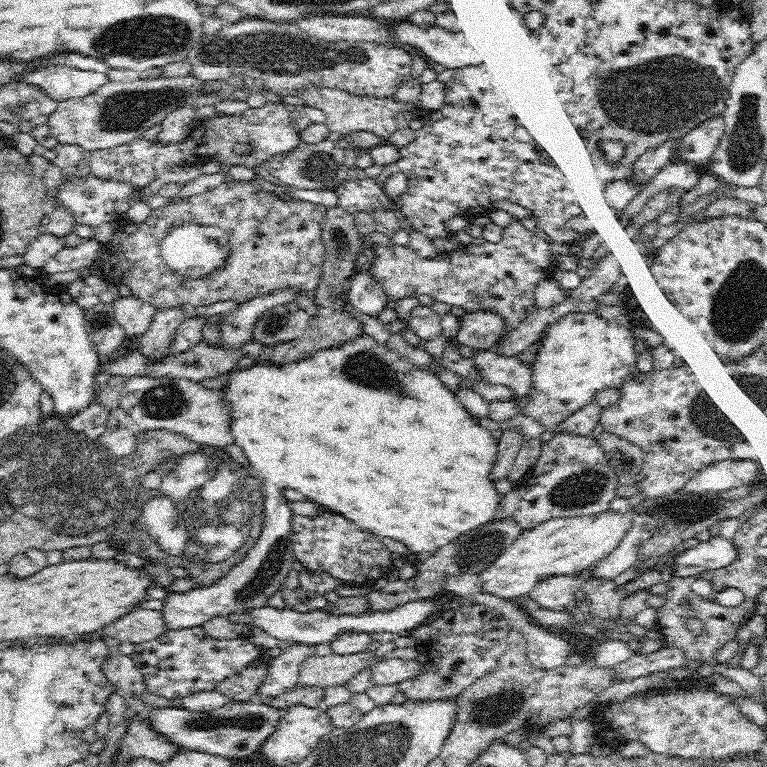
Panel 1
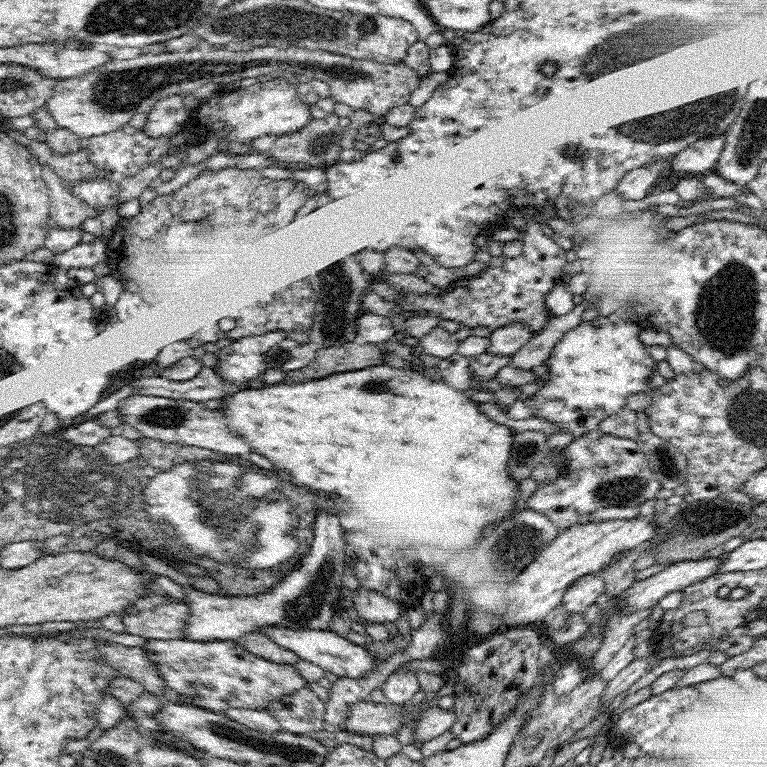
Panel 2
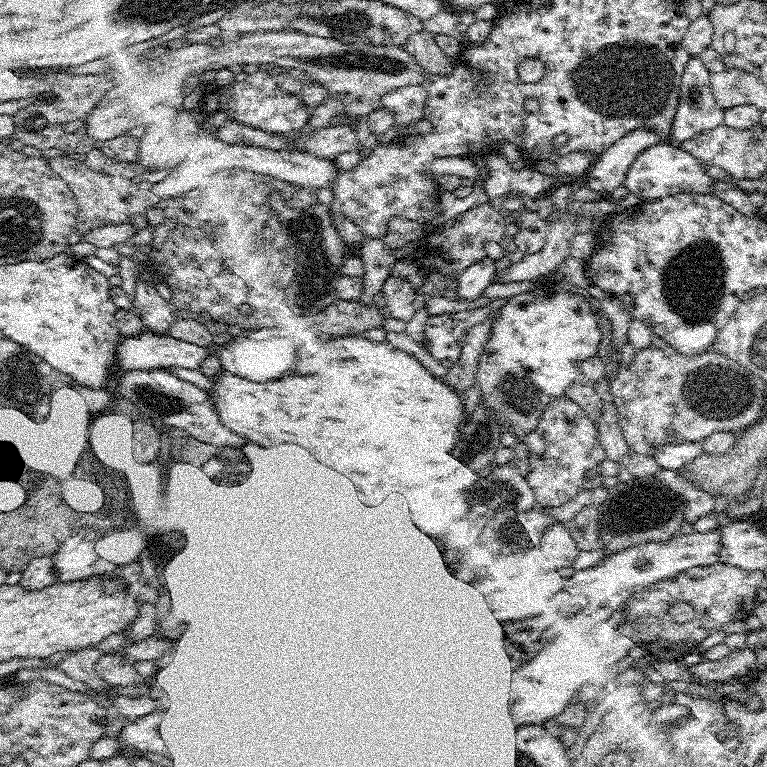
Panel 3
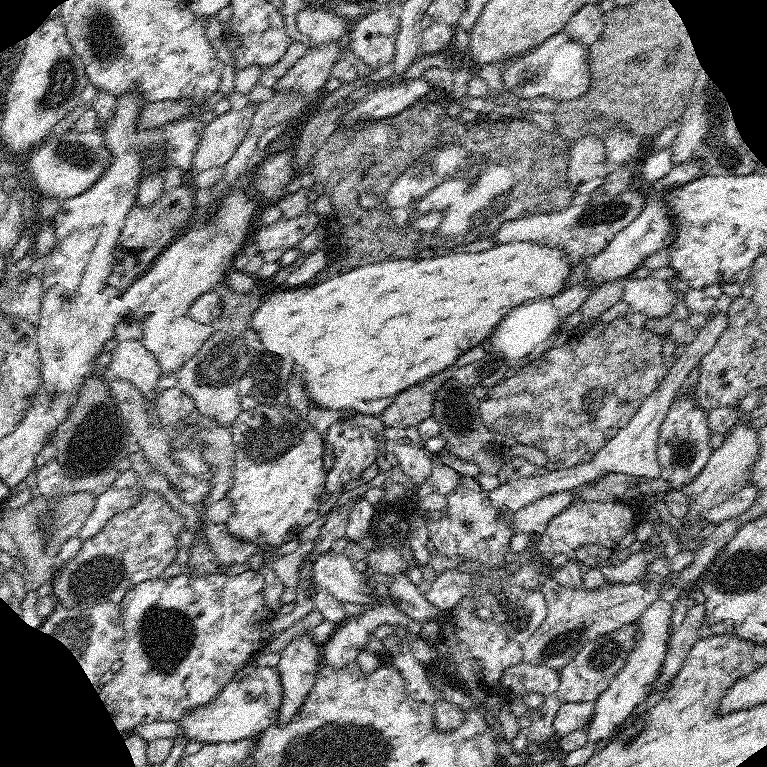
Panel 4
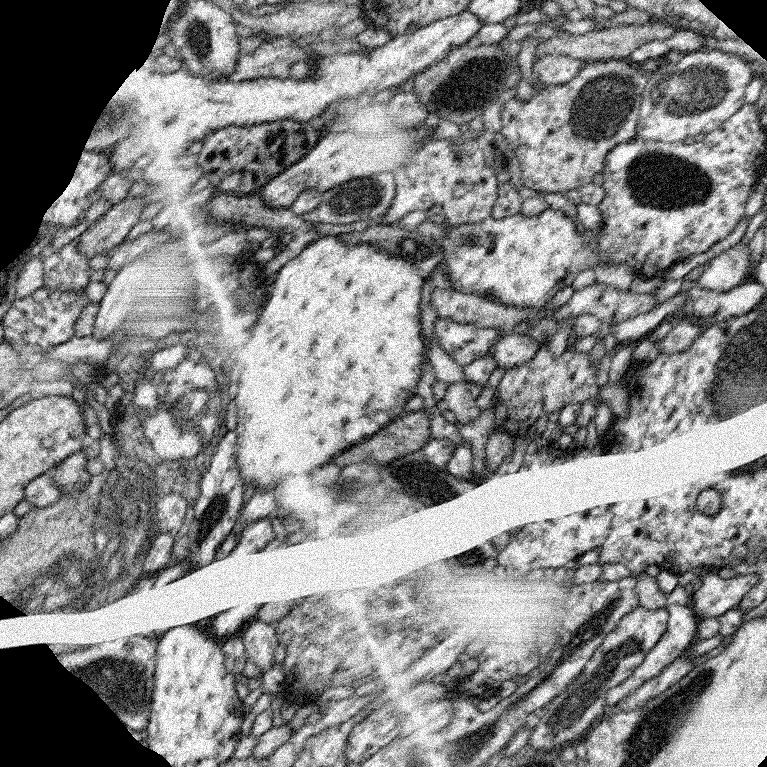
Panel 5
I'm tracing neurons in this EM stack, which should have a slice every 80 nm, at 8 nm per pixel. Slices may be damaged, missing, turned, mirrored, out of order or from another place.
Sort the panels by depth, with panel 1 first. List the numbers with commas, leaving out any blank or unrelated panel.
1, 2, 5, 3, 4

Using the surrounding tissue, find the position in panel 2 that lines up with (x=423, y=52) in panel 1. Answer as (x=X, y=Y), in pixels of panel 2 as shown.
(x=427, y=18)

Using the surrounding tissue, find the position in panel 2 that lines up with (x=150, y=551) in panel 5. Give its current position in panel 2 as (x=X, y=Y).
(x=64, y=446)

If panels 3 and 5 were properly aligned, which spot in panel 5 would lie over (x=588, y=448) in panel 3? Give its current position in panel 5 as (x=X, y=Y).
(x=470, y=166)

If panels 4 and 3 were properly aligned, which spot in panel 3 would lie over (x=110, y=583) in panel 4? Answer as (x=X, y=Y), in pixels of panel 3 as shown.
(x=705, y=377)

